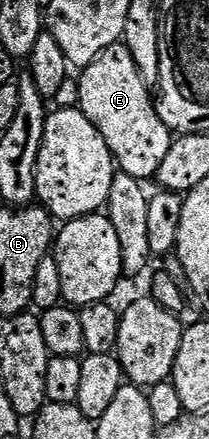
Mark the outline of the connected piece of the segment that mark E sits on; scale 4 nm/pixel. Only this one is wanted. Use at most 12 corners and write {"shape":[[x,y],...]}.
{"shape":[[126,43],[78,82],[78,107],[118,167],[142,182],[171,150]]}

